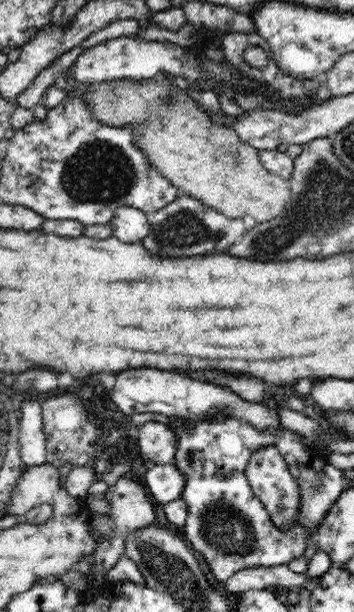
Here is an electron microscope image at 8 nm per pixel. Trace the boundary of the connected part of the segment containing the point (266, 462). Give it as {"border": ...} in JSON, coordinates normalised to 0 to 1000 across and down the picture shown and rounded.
{"border":[[[774,727],[732,732],[701,753],[692,776],[703,784],[715,806],[734,815],[763,842],[763,850],[777,853],[780,863],[814,866],[825,855],[847,846],[847,792],[833,776],[816,770],[816,761],[802,747]]]}

